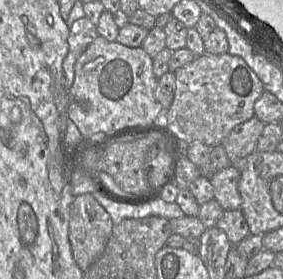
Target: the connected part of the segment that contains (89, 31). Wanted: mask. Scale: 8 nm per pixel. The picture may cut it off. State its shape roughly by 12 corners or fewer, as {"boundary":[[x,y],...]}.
{"boundary":[[87,17],[72,24],[62,64],[66,90],[77,59],[98,35]]}

